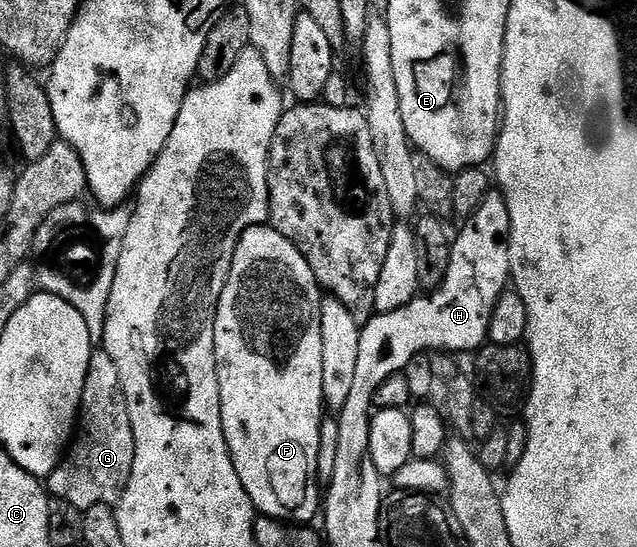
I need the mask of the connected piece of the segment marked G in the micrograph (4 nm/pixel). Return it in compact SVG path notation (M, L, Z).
M96 350L88 366L88 378L84 382L84 394L76 435L69 445L68 451L58 463L57 470L48 477L48 492L53 499L63 500L73 508L85 510L101 504L117 505L122 492L128 486L132 474L132 462L136 458L136 442L132 434L132 422L128 418L128 406L124 398L124 390L120 386L120 370L116 370L116 362L108 358L105 350Z

